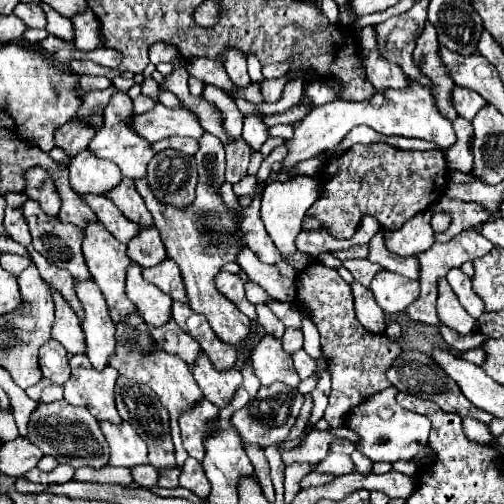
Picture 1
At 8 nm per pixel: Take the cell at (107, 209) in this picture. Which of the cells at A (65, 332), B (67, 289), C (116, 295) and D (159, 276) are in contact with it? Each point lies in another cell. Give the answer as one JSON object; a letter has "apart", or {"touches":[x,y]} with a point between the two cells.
{"A":"apart","B":"apart","C":{"touches":[111,232]},"D":"apart"}

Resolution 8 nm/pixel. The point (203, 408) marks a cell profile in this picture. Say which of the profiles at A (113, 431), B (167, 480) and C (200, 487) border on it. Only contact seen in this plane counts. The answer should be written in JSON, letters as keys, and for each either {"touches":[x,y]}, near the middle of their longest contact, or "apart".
{"A":"apart","B":"apart","C":{"touches":[194,458]}}

